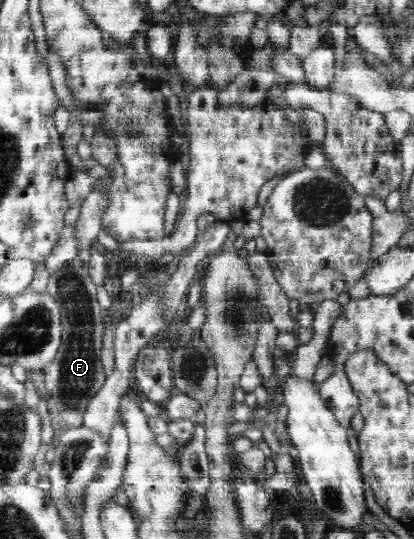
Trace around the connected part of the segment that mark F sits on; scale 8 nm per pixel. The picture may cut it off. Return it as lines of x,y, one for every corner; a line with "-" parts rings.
78,257
55,271
49,277
46,289
59,305
63,325
59,352
51,360
51,364
42,370
48,392
47,409
55,431
54,437
61,438
69,430
83,425
84,412
89,401
105,382
106,374
100,359
105,309
97,301
96,285
89,277
88,265

